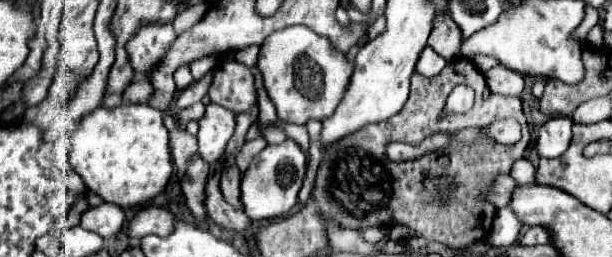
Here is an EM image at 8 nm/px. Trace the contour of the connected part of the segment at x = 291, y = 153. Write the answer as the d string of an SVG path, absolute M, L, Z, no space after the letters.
M286 140L278 146L266 146L242 176L242 206L244 214L252 222L266 222L284 218L298 204L298 190L306 174L306 156L294 140Z

